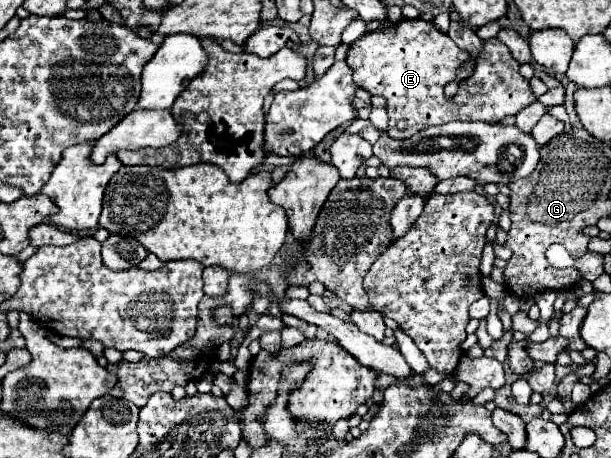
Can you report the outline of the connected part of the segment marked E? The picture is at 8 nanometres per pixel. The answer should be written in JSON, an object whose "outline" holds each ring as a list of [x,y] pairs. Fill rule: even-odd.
{"outline":[[[401,20],[383,30],[371,30],[349,46],[347,64],[353,70],[353,80],[369,94],[383,96],[387,100],[385,110],[389,114],[389,138],[405,140],[423,128],[447,124],[451,120],[463,122],[501,122],[509,114],[517,114],[537,98],[531,92],[529,80],[519,74],[519,64],[513,60],[509,48],[491,38],[477,54],[477,66],[471,78],[459,84],[459,92],[453,100],[445,96],[445,86],[455,80],[455,72],[469,58],[469,52],[461,50],[447,34],[439,32],[433,22]]]}

